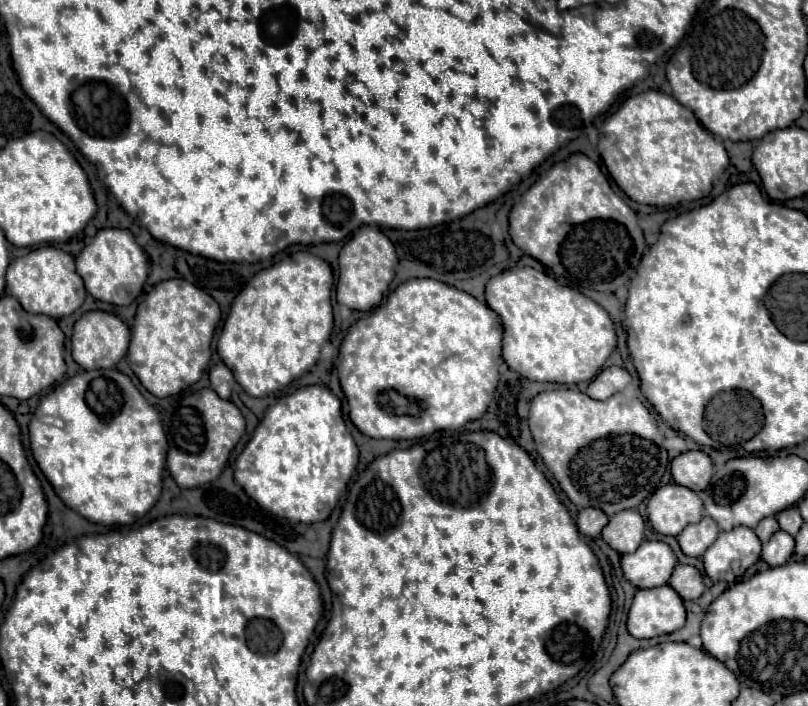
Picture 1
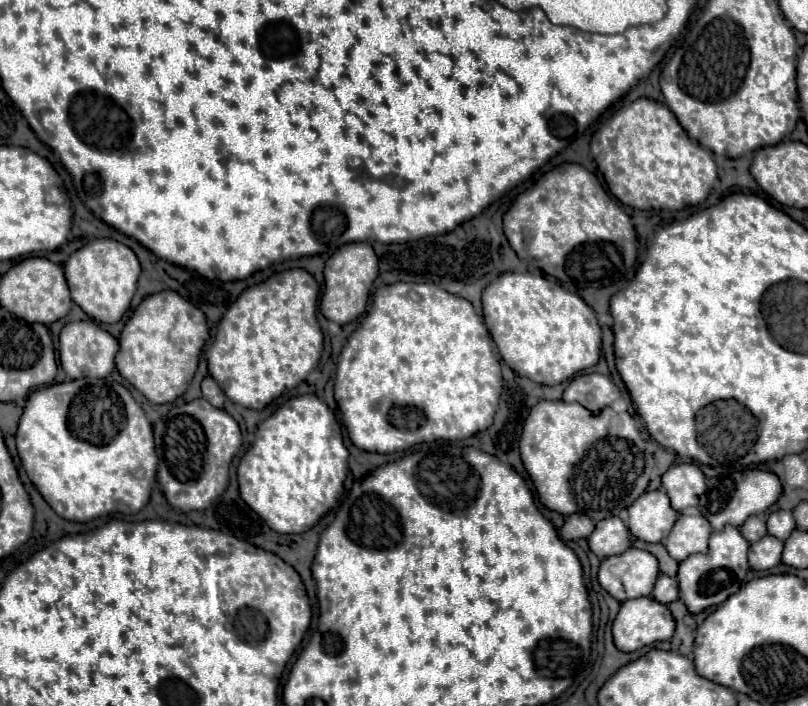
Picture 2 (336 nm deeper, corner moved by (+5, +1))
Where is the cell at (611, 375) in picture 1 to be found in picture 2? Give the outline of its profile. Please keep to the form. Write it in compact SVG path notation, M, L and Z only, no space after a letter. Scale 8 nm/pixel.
M601 374L575 376L563 392L563 402L579 402L593 414L599 414L605 406L611 406L621 396L619 388Z

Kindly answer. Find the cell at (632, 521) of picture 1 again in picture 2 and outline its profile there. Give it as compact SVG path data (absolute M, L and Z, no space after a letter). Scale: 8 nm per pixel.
M611 516L607 520L599 520L595 524L595 530L591 532L591 536L587 538L591 552L599 558L605 560L607 556L615 556L615 554L623 554L629 546L629 530L623 524L621 518Z

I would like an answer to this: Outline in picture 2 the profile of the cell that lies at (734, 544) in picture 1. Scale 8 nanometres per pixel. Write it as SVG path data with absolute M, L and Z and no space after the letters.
M727 526L721 532L711 534L707 554L691 554L687 560L679 564L679 572L677 572L679 592L681 592L681 600L685 602L691 614L703 612L709 606L717 606L725 602L731 594L739 592L741 582L745 580L745 574L749 570L747 550L749 544L747 540L743 540L741 532L735 526Z

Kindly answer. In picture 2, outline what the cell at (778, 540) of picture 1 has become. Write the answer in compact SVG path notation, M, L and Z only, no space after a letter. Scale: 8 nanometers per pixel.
M771 534L749 546L749 566L753 570L769 570L781 562L783 542Z

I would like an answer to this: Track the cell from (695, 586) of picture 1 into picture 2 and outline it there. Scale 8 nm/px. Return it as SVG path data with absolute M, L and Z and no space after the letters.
M659 574L657 582L655 582L655 588L653 588L653 594L651 594L655 600L659 600L661 604L671 604L679 598L679 586L677 586L677 580L671 578L671 576L665 576L665 574Z

